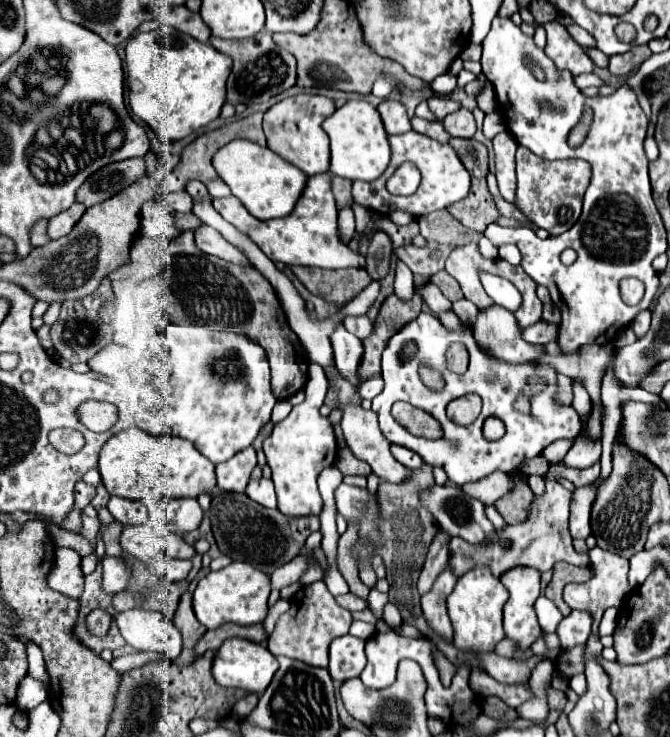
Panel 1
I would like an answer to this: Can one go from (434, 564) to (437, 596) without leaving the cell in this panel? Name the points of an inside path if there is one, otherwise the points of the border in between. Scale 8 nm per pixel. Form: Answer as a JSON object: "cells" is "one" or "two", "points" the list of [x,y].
{"cells":"two","points":[[420,596],[423,596],[425,593],[428,593],[433,588],[435,581],[440,577],[440,574],[446,568],[448,568]]}

